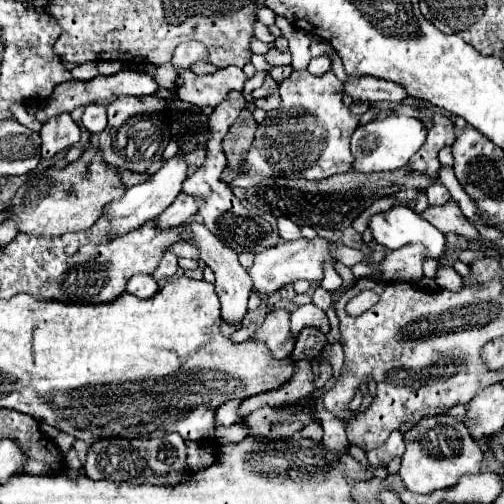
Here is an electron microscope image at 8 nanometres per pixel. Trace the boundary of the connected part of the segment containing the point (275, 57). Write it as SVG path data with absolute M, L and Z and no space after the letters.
M272 47L264 57L268 59L268 63L274 63L274 65L290 65L292 63L292 55L288 51L282 53L276 47Z

